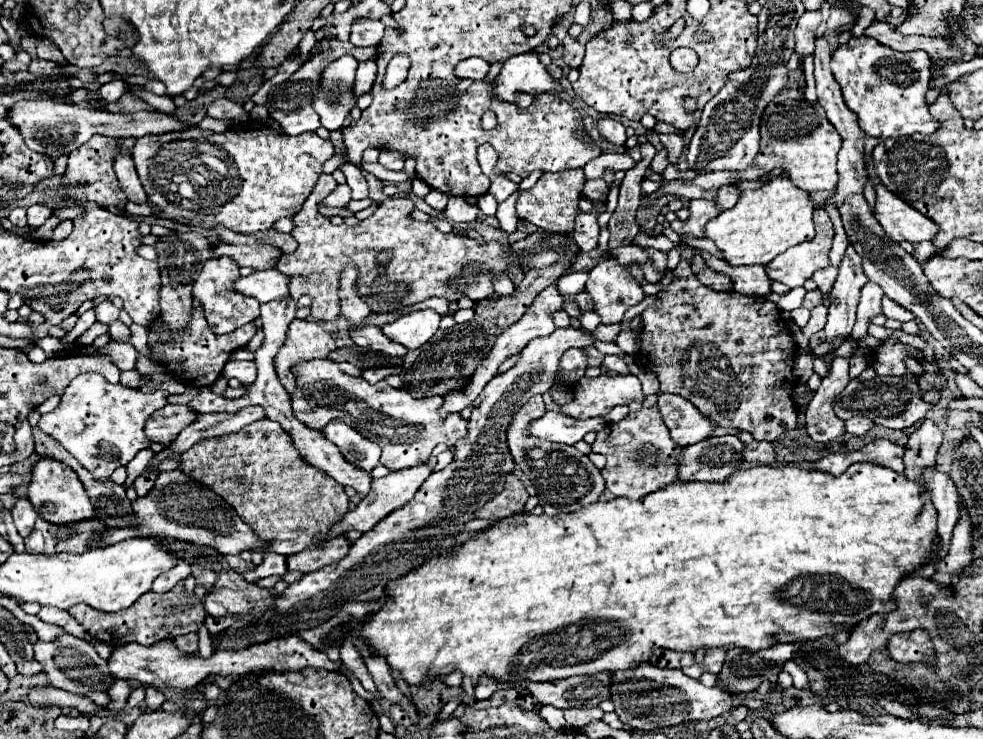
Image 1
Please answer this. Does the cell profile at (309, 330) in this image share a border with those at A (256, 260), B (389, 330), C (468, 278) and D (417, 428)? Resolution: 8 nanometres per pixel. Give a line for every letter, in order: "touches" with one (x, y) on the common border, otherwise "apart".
A: apart
B: apart
C: touches (317, 320)
D: touches (298, 362)

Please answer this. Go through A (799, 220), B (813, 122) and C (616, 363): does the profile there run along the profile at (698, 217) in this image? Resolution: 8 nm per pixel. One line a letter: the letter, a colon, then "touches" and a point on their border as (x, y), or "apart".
A: touches (707, 223)
B: touches (702, 198)
C: apart

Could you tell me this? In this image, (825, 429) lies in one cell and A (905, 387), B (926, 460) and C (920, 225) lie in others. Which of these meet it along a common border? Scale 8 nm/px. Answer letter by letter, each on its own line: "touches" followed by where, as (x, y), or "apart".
A: touches (833, 403)
B: apart
C: apart

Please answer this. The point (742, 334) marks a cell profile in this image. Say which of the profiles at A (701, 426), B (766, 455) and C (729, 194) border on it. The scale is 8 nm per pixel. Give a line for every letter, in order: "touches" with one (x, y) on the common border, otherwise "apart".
A: touches (692, 405)
B: touches (761, 440)
C: apart

